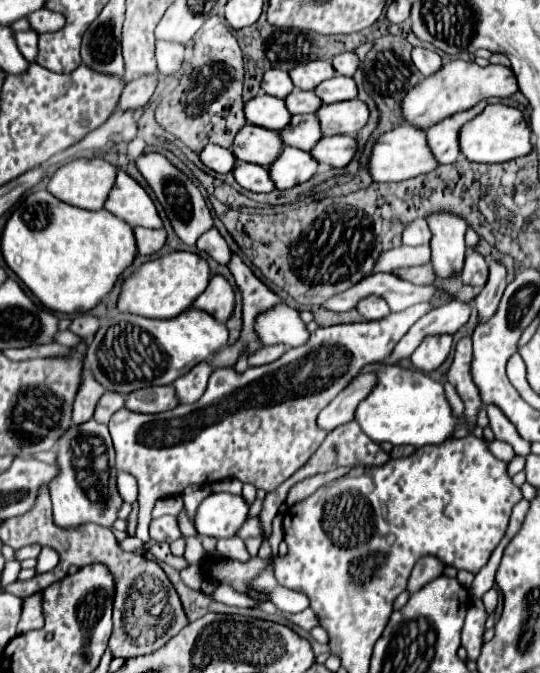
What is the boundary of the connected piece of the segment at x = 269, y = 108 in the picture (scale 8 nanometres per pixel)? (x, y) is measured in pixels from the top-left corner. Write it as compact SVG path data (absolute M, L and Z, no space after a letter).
M257 94L249 102L245 102L243 112L249 124L275 130L275 132L281 128L287 128L287 120L291 118L283 100L267 96L267 94Z

